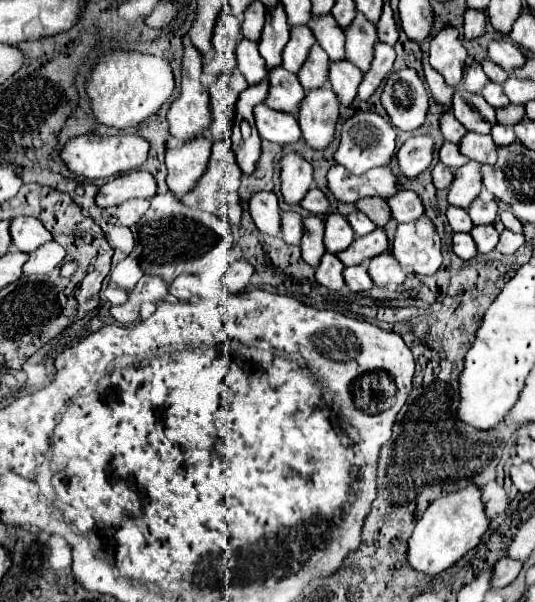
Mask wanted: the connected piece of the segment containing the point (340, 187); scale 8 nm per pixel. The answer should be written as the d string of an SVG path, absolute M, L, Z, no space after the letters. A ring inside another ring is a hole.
M335 164L327 172L327 186L339 202L357 202L359 198L365 198L365 196L389 198L393 196L393 192L397 192L395 182L397 180L391 174L389 166L371 168L361 176L351 174L347 168L339 164Z

